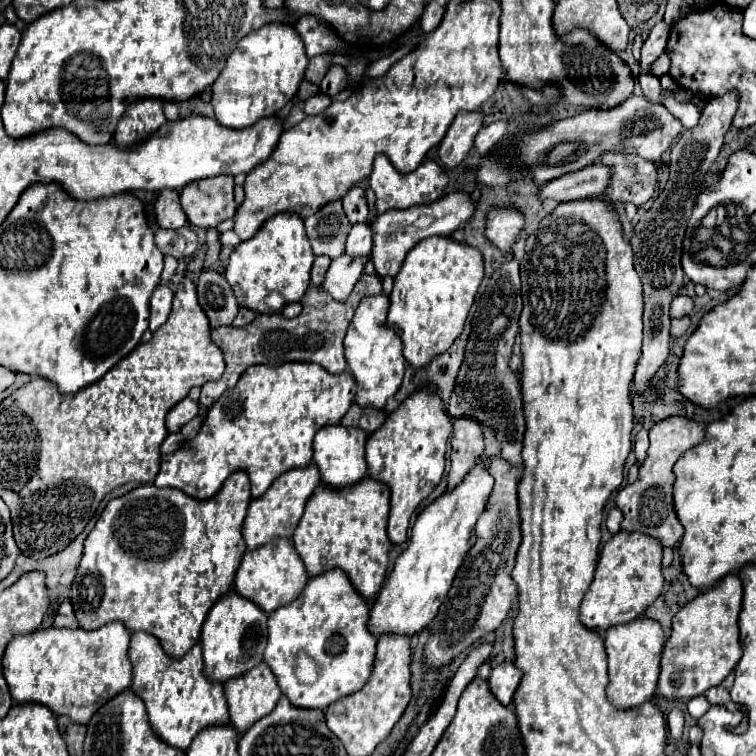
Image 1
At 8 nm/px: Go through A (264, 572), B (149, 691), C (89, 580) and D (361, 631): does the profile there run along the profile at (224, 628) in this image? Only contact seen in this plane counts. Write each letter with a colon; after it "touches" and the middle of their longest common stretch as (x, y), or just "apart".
A: touches (250, 601)
B: touches (203, 667)
C: touches (208, 611)
D: touches (266, 637)

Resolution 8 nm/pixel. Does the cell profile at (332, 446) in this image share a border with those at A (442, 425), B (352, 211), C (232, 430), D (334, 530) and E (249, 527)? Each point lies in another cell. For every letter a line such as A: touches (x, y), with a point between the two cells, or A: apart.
A: touches (364, 455)
B: apart
C: touches (316, 433)
D: touches (342, 487)
E: touches (317, 470)

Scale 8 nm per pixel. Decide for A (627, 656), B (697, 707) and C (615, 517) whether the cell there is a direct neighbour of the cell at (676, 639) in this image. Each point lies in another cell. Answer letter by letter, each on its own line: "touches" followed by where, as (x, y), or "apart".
A: touches (660, 668)
B: touches (695, 697)
C: apart

